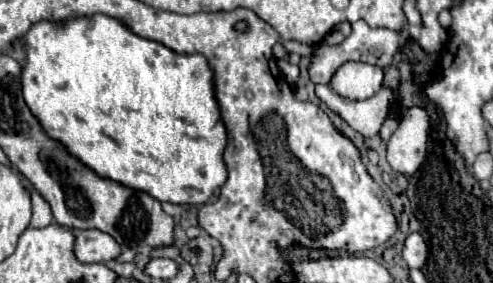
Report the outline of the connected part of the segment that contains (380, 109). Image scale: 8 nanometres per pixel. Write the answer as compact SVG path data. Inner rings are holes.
M317 84L315 94L365 138L373 138L381 130L385 116L391 112L393 106L391 88L381 88L373 98L361 102L343 102L343 98L337 92L333 92L331 86L325 84Z

